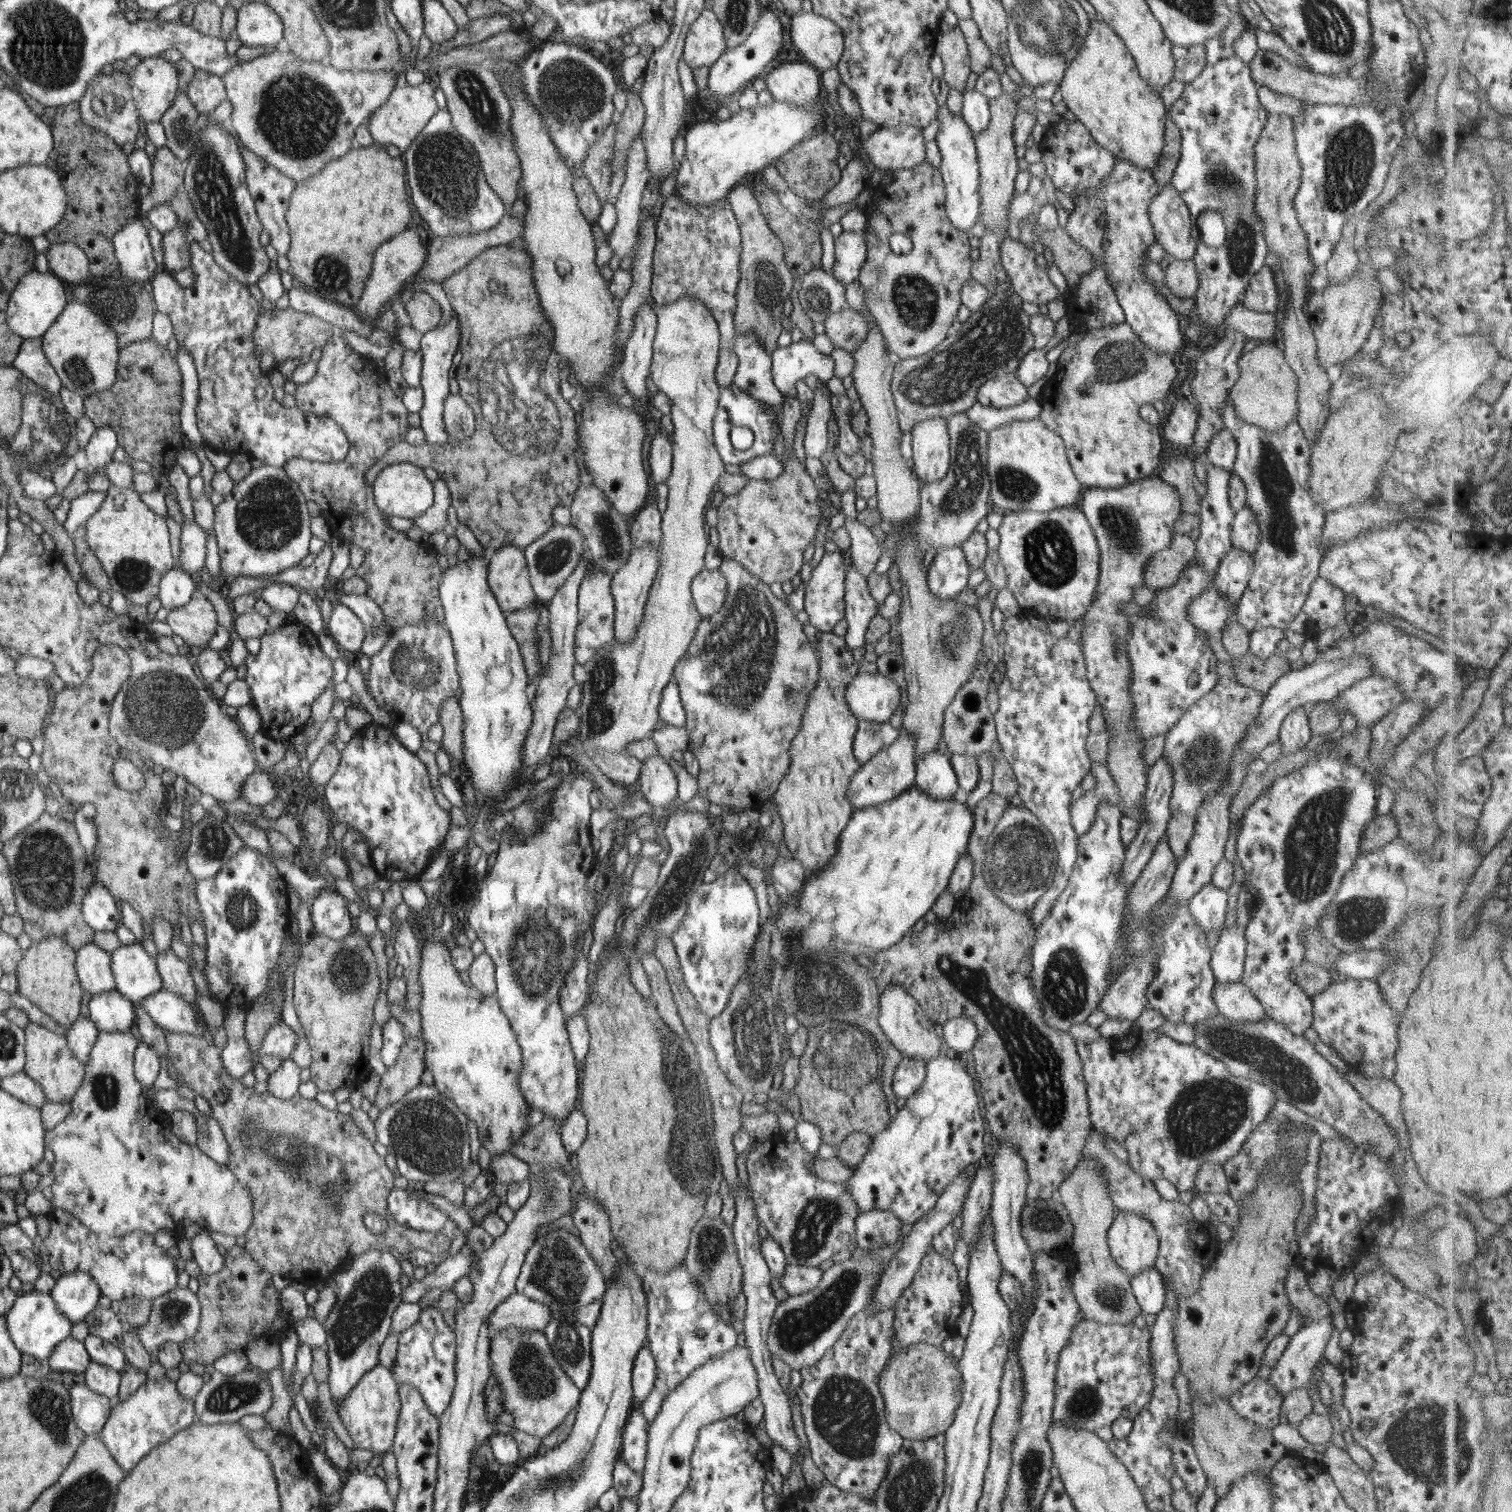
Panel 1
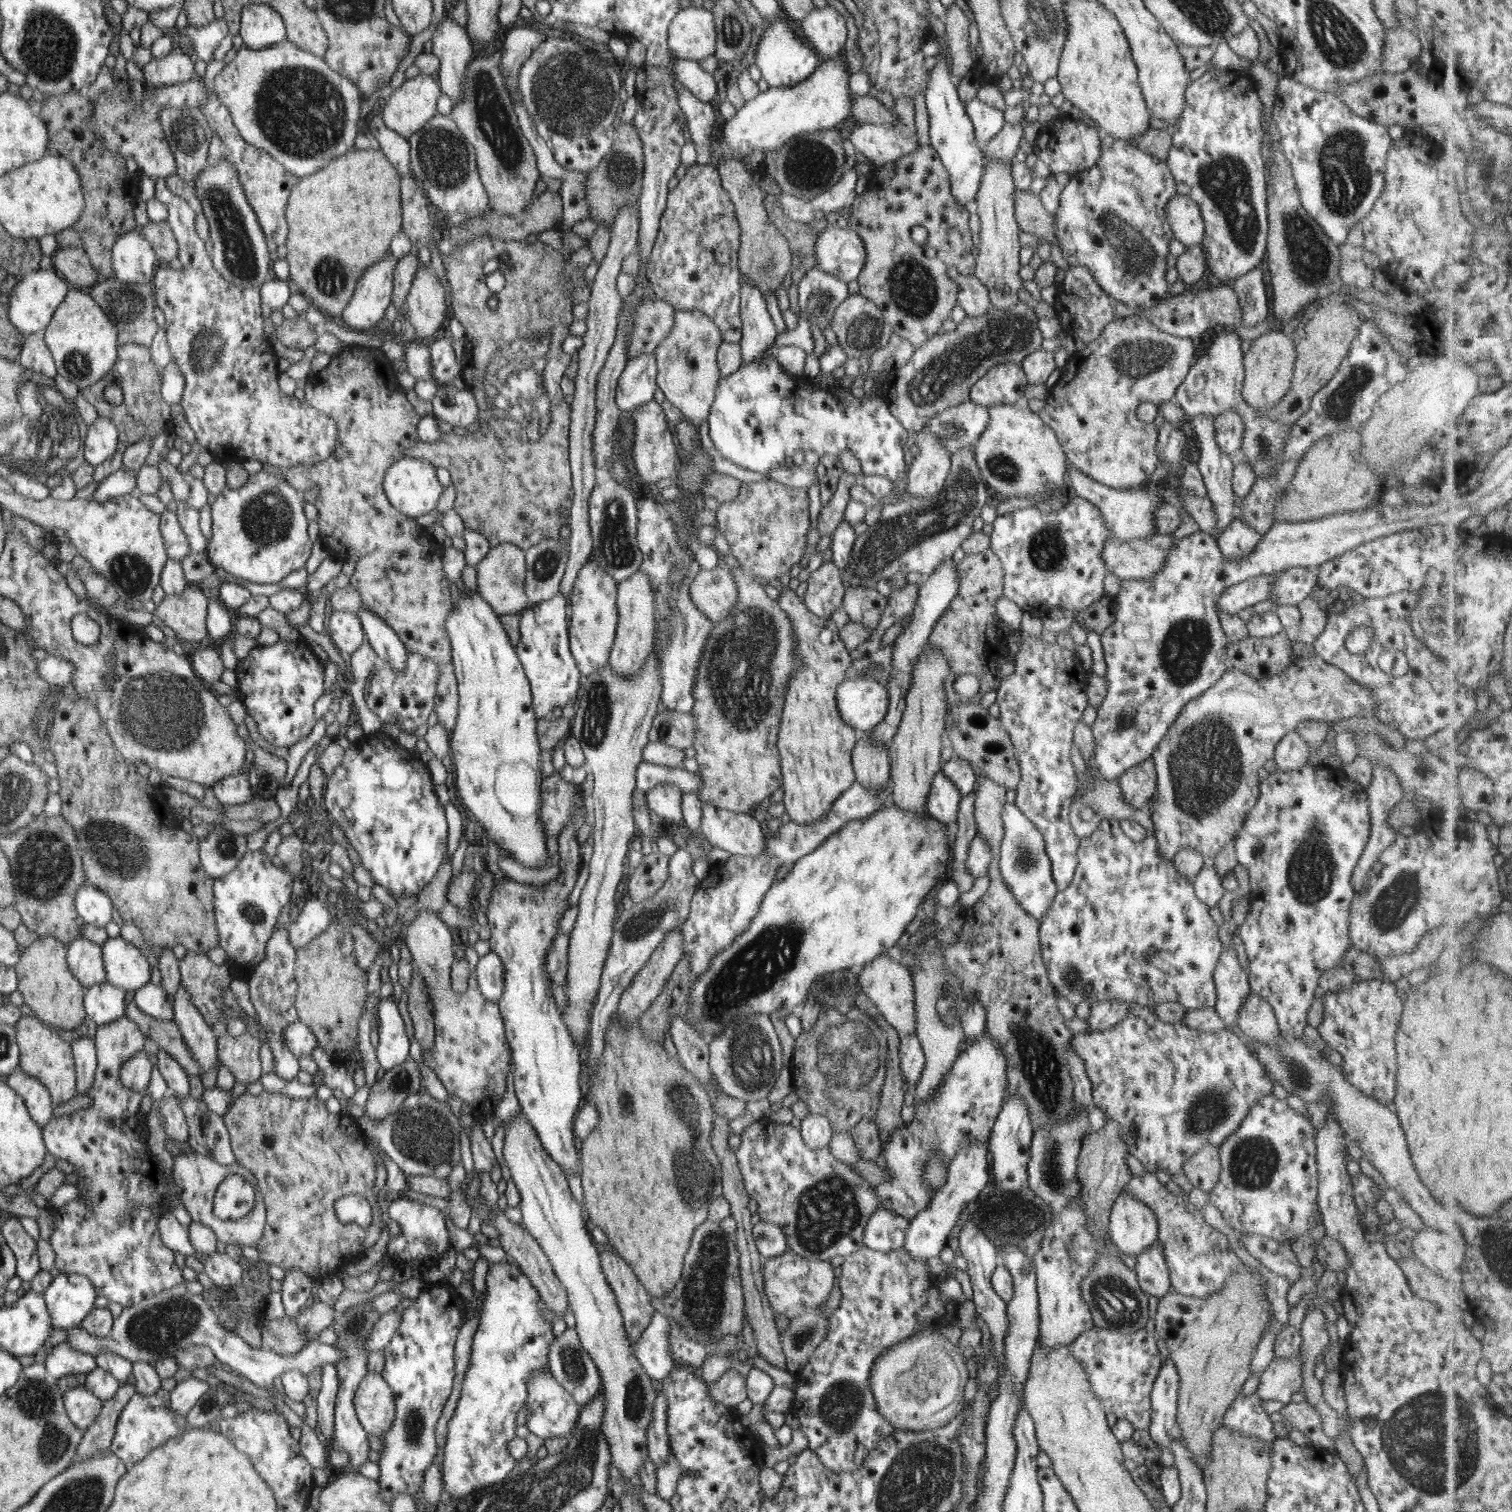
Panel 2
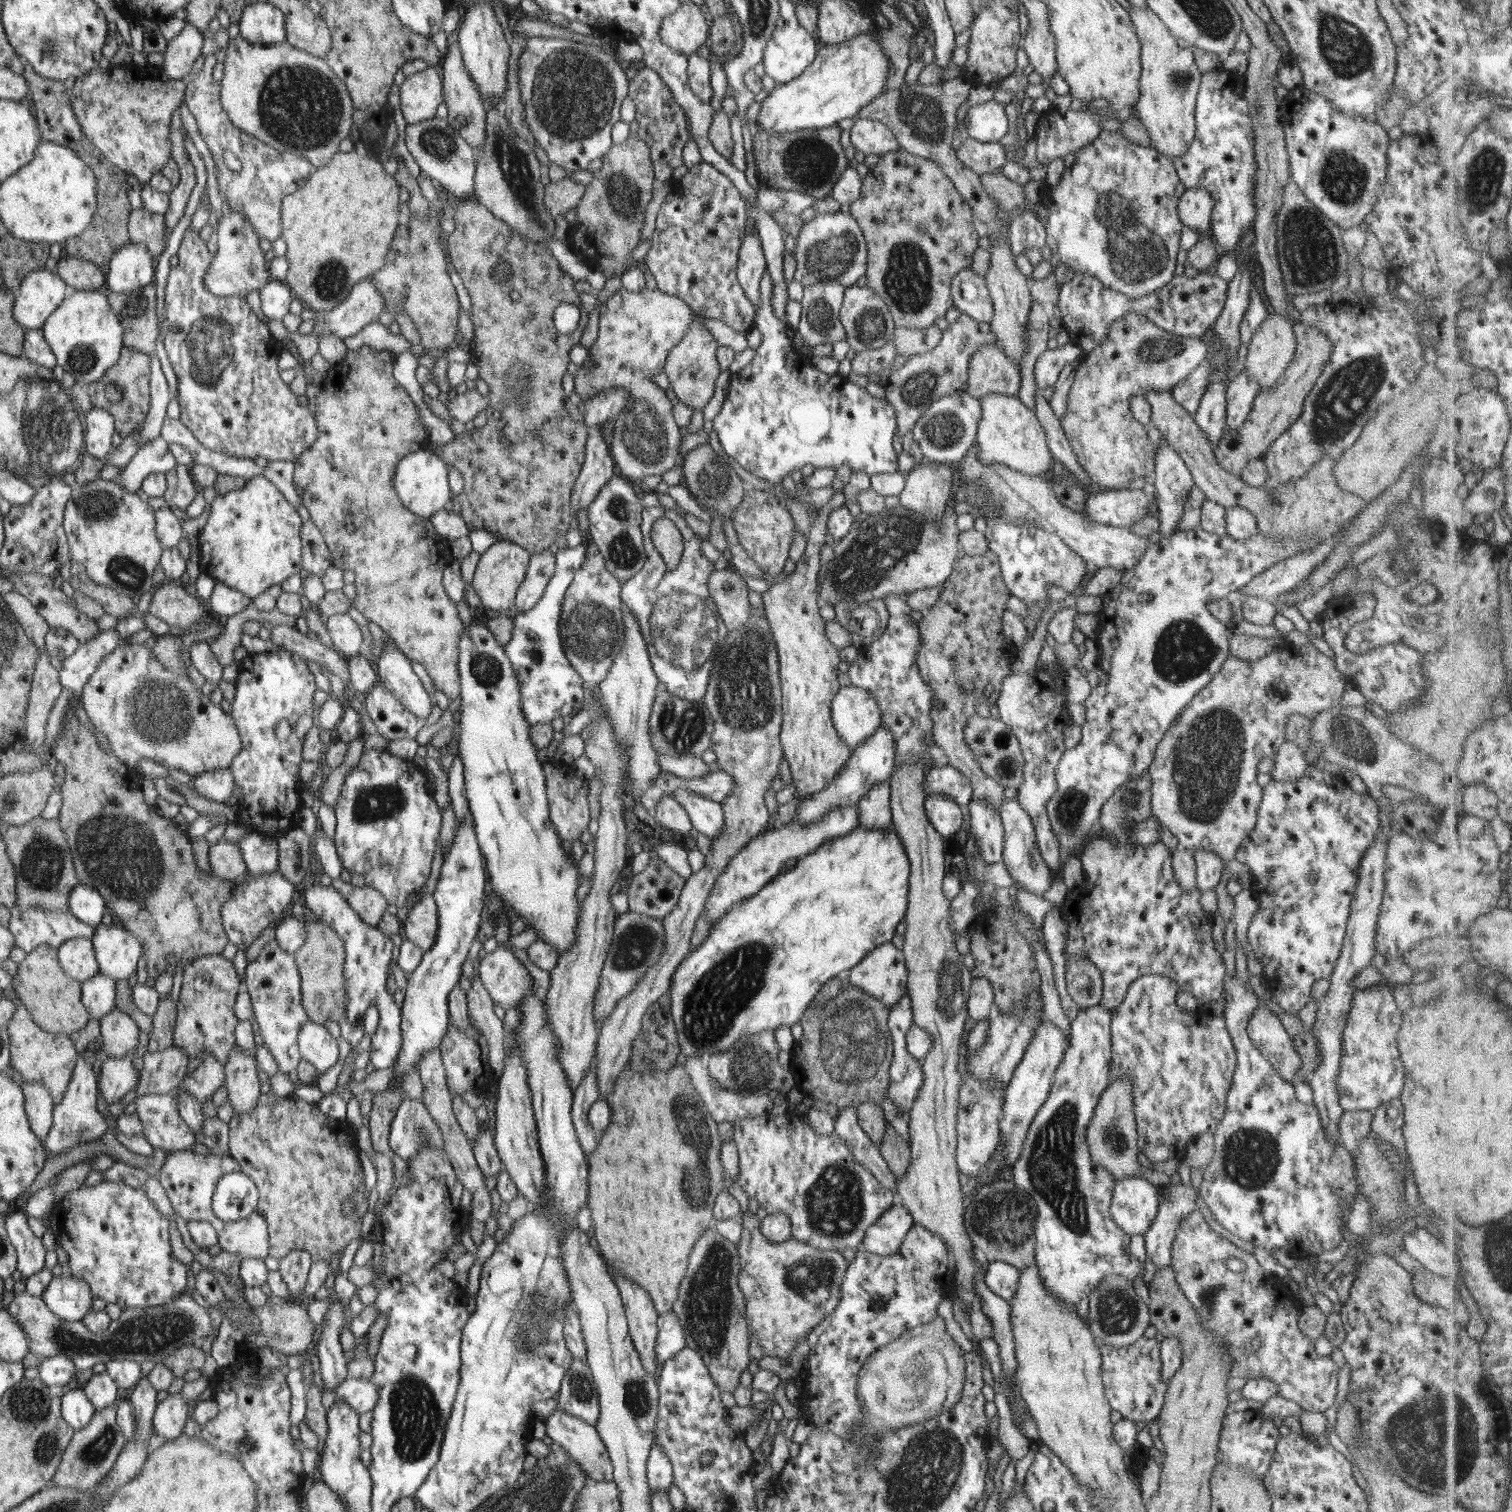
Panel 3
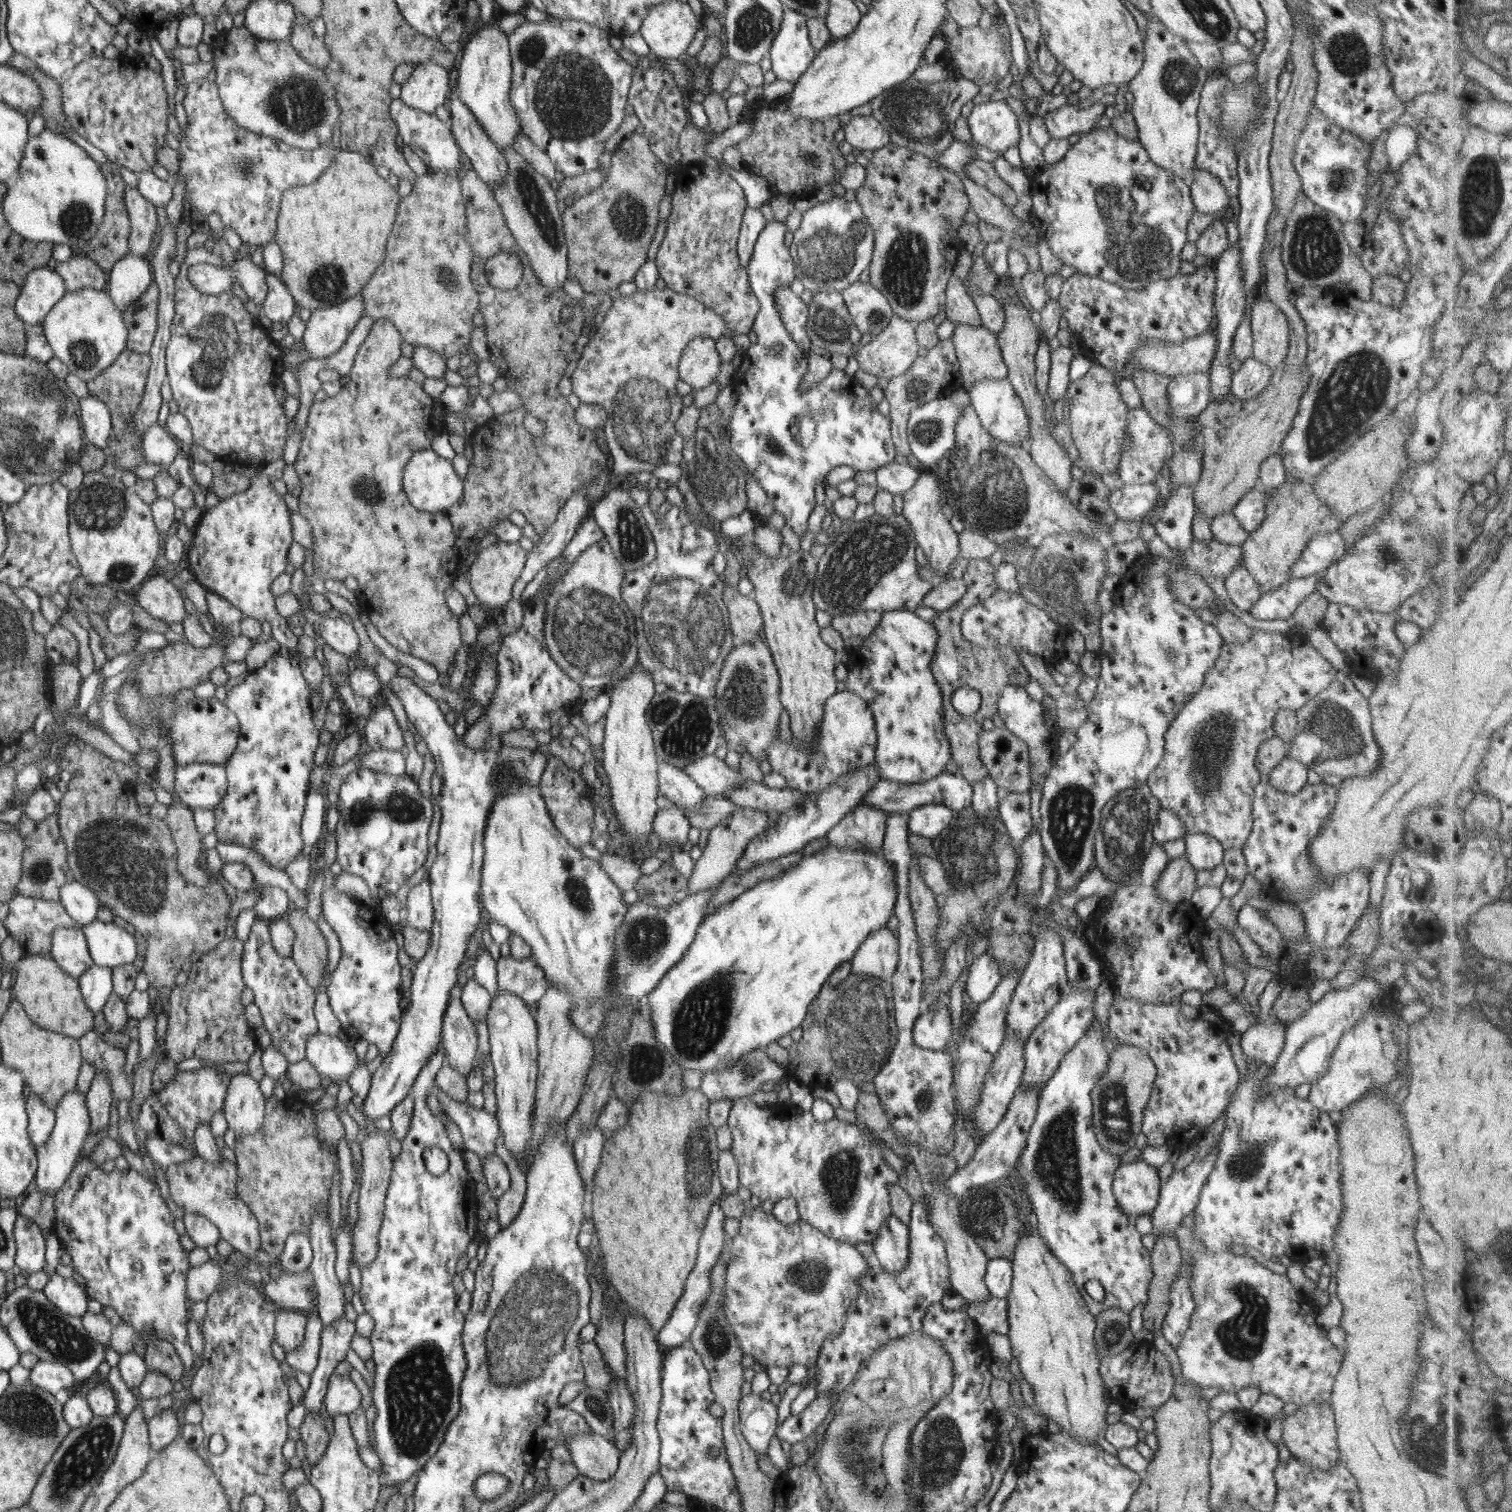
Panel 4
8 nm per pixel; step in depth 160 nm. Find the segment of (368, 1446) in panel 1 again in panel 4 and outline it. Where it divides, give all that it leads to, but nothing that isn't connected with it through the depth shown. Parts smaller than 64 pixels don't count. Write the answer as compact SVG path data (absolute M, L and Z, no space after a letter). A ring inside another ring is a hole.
M333 1373L330 1376L327 1392L323 1399L330 1415L349 1415L361 1404L362 1394L348 1375Z

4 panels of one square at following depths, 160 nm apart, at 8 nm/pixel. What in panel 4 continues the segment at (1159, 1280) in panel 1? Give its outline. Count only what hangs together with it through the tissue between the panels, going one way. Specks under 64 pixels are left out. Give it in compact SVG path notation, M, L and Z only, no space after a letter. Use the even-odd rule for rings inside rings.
M1215 1147L1211 1153L1201 1161L1192 1161L1183 1170L1174 1170L1159 1192L1159 1201L1151 1213L1153 1231L1152 1234L1165 1235L1181 1231L1180 1222L1184 1216L1192 1215L1198 1202L1199 1192L1202 1190L1207 1176L1212 1172L1217 1161L1219 1150Z

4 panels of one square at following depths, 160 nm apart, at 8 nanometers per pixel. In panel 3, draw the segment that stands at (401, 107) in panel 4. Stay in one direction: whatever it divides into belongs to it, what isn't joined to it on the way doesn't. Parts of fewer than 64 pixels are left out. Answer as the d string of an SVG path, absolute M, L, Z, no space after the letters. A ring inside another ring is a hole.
M434 117L408 123L405 132L406 148L420 166L421 173L430 176L435 186L446 189L452 196L460 199L474 197L476 152L464 137L451 127L447 119Z

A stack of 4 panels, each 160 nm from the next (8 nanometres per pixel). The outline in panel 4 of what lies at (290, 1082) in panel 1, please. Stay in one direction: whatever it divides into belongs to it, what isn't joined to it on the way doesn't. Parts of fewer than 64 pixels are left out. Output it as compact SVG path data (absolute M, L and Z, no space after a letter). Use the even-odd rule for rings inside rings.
M257 920L251 926L241 956L241 974L245 986L252 990L263 1024L272 1037L271 1044L285 1054L289 1064L307 1058L307 1043L318 1032L314 1018L314 990L291 956L280 956L271 941L270 926Z

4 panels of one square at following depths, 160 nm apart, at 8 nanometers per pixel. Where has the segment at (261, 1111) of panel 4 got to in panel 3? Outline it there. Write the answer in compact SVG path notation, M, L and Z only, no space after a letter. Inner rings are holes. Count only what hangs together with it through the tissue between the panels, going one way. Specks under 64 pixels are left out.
M233 1048L229 1053L228 1062L224 1064L227 1101L234 1113L250 1112L257 1107L261 1095L256 1060L242 1048Z

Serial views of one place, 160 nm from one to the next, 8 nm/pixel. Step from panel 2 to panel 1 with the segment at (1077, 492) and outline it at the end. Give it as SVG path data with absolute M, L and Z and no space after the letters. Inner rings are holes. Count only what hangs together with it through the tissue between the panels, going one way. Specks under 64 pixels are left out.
M1150 476L1131 481L1117 488L1090 488L1086 487L1081 496L1080 508L1087 516L1088 522L1094 531L1101 552L1099 583L1095 594L1095 600L1090 605L1088 612L1082 616L1084 626L1081 636L1081 649L1086 661L1086 676L1089 678L1092 690L1098 703L1103 708L1105 722L1111 726L1109 739L1109 751L1107 755L1107 767L1114 777L1118 789L1122 814L1136 819L1139 824L1143 819L1141 800L1147 783L1148 768L1141 757L1143 743L1135 726L1132 725L1133 704L1129 694L1129 658L1128 658L1128 634L1130 634L1131 622L1135 614L1127 614L1123 610L1128 605L1133 605L1130 600L1132 591L1143 586L1143 570L1148 559L1155 553L1168 548L1174 536L1173 526L1175 520L1183 514L1180 505L1180 495L1171 484Z

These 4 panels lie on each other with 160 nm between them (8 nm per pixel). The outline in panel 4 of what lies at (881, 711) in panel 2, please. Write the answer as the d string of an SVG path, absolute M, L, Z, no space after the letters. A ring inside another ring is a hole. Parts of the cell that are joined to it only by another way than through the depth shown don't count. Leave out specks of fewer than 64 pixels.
M845 689L829 696L824 703L824 716L817 728L813 751L807 751L794 742L784 742L778 732L766 749L767 760L773 771L787 780L787 786L803 793L820 792L857 770L875 762L877 732L873 712L863 698Z

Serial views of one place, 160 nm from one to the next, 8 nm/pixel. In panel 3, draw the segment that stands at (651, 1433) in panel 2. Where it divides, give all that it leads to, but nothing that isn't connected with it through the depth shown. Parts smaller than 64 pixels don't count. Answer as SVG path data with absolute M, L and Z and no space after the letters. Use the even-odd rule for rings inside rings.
M655 1443L652 1446L652 1449L650 1450L649 1453L649 1458L647 1460L647 1468L645 1472L646 1472L645 1479L647 1480L650 1492L650 1500L652 1494L658 1492L659 1490L667 1490L673 1484L672 1463L670 1463L670 1461L668 1461L668 1457L664 1455L664 1451L662 1451L662 1447L660 1447L660 1444Z

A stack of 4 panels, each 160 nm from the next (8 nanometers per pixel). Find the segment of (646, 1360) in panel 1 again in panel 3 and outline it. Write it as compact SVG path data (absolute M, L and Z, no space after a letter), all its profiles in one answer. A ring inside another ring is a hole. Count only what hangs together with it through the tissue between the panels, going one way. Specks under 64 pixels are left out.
M674 1312L661 1314L657 1318L657 1330L654 1352L656 1352L656 1364L660 1368L687 1345L684 1328Z

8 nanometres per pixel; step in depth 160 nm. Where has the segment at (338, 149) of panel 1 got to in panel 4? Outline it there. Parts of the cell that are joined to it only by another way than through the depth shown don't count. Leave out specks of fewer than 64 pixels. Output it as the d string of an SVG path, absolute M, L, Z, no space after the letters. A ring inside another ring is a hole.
M245 26L221 31L211 44L213 59L210 63L216 73L215 83L220 87L223 105L241 127L262 136L274 137L293 147L314 150L332 142L332 126L339 123L340 107L335 88L324 68L308 64L289 41L260 40Z

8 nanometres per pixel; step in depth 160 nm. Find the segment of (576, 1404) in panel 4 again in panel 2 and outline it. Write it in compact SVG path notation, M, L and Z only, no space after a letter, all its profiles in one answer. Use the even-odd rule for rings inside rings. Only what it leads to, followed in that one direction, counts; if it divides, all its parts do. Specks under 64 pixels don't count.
M556 1340L556 1348L552 1348L551 1374L568 1393L572 1394L580 1408L584 1407L587 1402L591 1402L602 1386L599 1369L596 1368L592 1357L588 1355L588 1350L584 1349L583 1342L578 1342L578 1340Z

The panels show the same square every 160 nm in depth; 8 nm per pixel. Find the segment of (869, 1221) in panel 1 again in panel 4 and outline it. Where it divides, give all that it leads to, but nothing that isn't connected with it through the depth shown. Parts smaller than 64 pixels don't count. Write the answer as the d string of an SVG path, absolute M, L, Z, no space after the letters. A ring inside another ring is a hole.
M893 1213L878 1229L874 1254L886 1272L900 1272L909 1261L909 1225Z

